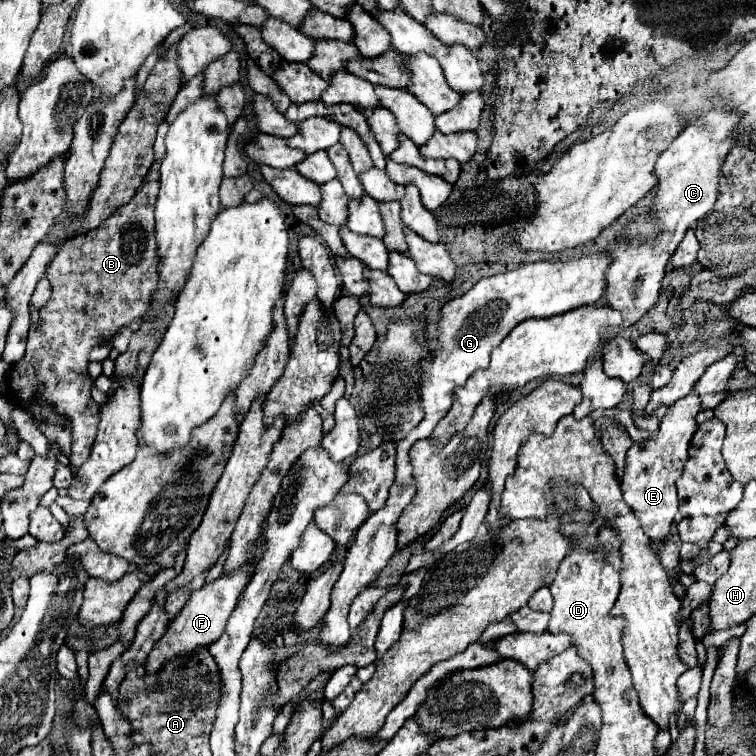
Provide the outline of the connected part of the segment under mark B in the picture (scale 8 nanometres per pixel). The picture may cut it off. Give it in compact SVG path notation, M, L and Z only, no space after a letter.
M145 182L129 204L121 206L109 220L105 220L99 228L69 238L59 254L51 260L47 268L47 280L51 284L51 298L47 300L45 308L39 310L39 320L31 326L29 338L27 338L27 350L25 356L11 366L7 376L7 388L9 398L17 400L19 404L27 404L35 398L45 400L53 406L53 412L61 418L67 418L71 422L71 466L79 468L89 454L91 446L97 436L97 424L99 424L99 406L91 398L93 378L87 372L89 364L89 352L97 344L109 342L123 326L133 322L135 318L141 318L147 312L147 302L151 298L151 292L157 286L159 280L159 256L157 256L157 242L155 242L155 220L153 220L153 208L159 192L159 182Z

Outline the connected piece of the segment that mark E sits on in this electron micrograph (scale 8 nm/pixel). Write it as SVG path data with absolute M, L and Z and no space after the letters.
M689 394L681 400L677 400L677 404L667 408L667 414L665 414L655 438L645 440L639 446L635 444L627 452L627 466L625 466L625 474L621 480L623 500L633 508L635 516L639 518L639 522L643 526L643 532L647 532L647 536L651 536L651 540L653 540L651 548L655 552L661 546L661 538L669 534L673 518L677 514L679 498L677 498L677 490L675 490L675 480L681 476L683 466L689 456L687 448L697 430L697 422L695 422L697 412L699 412L697 394Z

